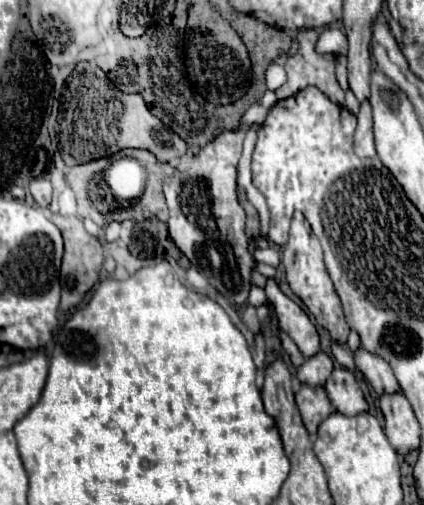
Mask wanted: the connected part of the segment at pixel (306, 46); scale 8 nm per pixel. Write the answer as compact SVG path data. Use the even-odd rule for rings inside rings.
M313 30L313 42L305 40L305 34L299 36L301 40L301 66L285 66L287 68L287 82L275 90L277 98L283 100L293 96L295 92L303 90L305 86L317 86L327 98L335 104L343 104L343 90L335 78L335 58L331 54L319 54L315 50L317 32Z

